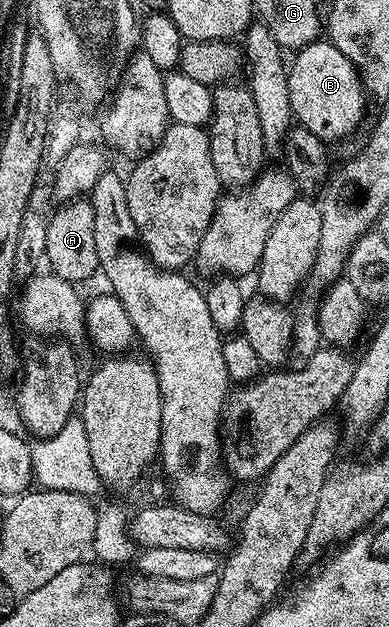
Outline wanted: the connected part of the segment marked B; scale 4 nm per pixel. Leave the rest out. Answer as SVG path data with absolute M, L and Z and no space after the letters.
M329 41L297 48L295 55L294 60L289 60L286 76L293 118L323 141L344 138L359 125L368 100L358 68Z

